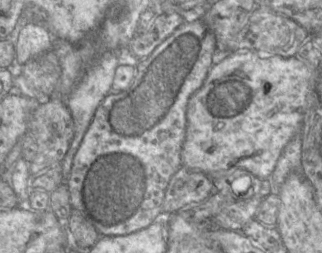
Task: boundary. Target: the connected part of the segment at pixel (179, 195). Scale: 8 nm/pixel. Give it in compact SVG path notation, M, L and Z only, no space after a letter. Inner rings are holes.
M182 166L169 181L162 210L177 213L191 204L203 202L214 192L215 186L207 174Z

